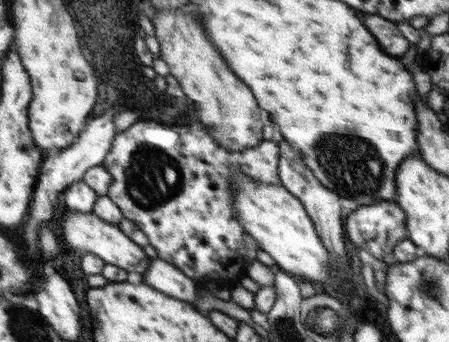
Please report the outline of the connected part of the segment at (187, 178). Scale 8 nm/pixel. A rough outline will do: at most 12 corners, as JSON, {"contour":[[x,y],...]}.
{"contour":[[139,122],[102,165],[159,259],[238,283],[258,242],[232,178],[279,182],[275,138],[229,150]]}

